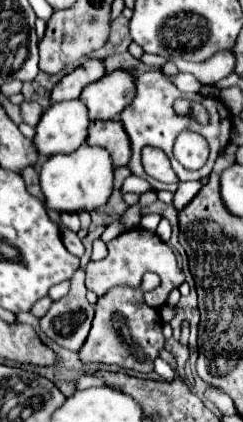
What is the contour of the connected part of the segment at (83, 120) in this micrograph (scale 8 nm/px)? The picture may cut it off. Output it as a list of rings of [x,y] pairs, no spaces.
[[[81,99],[53,103],[35,127],[35,147],[39,153],[71,153],[87,139],[89,113]]]

